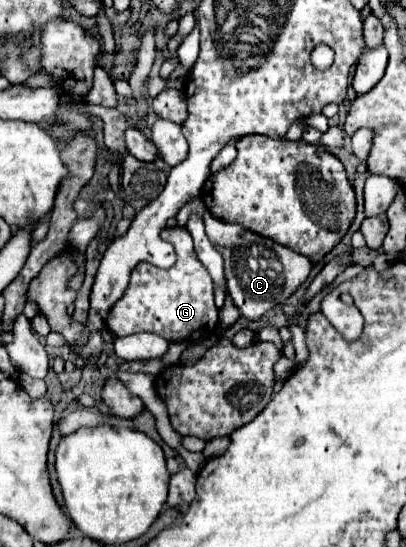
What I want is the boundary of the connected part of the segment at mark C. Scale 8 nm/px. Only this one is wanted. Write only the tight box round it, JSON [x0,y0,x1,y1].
[203,210,311,320]

